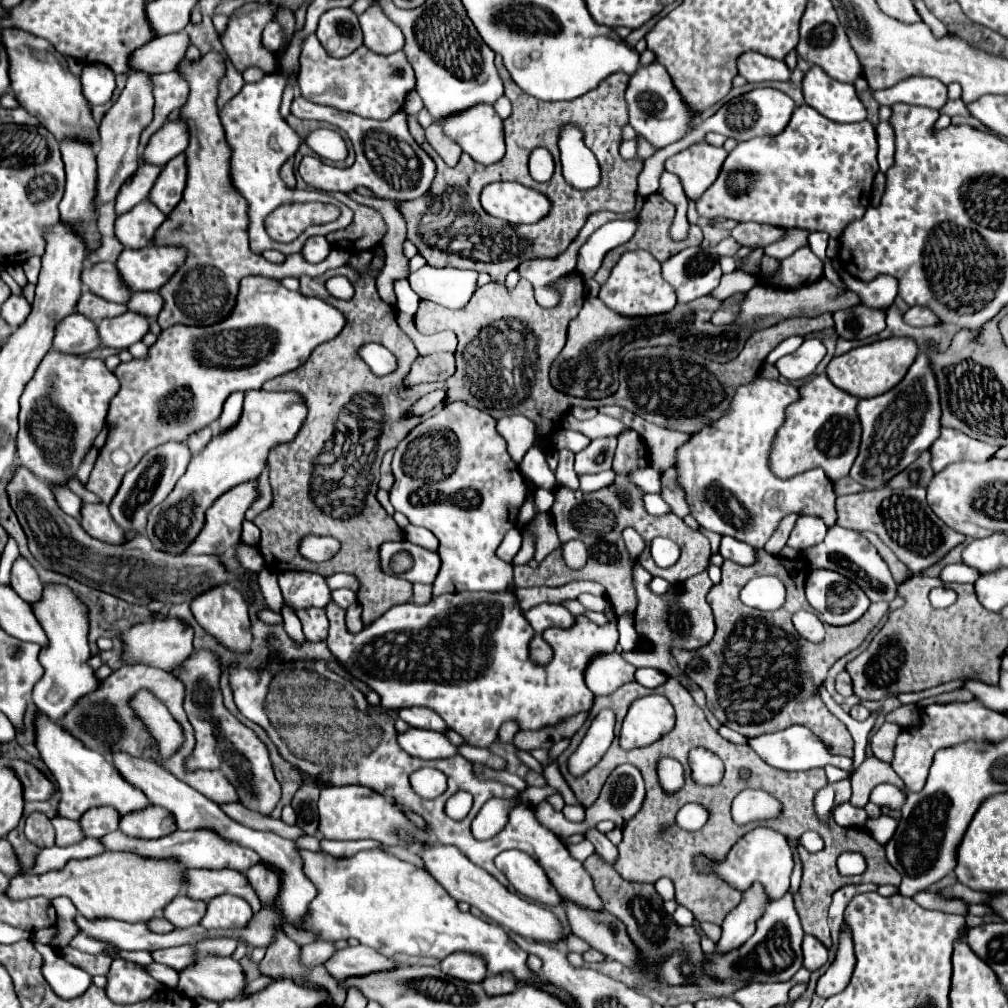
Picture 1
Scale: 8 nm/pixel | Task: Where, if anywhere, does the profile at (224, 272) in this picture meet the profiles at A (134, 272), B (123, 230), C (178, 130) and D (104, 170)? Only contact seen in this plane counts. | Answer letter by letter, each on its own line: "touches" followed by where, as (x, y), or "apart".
A: touches (181, 265)
B: touches (157, 229)
C: touches (189, 132)
D: apart

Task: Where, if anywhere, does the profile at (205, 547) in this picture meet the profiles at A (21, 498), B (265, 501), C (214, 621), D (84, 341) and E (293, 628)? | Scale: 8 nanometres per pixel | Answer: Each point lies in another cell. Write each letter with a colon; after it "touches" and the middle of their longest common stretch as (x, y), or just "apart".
A: touches (202, 554)
B: touches (256, 500)
C: apart
D: apart
E: apart

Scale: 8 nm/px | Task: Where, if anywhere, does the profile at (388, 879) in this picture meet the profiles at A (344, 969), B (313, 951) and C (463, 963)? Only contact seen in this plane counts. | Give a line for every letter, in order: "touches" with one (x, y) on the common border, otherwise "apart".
A: touches (375, 950)
B: touches (326, 939)
C: touches (473, 954)

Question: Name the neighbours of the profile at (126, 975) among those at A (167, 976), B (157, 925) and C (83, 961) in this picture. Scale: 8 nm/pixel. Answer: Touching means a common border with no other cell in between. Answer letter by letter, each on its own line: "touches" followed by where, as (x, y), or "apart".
A: touches (154, 976)
B: apart
C: touches (109, 966)

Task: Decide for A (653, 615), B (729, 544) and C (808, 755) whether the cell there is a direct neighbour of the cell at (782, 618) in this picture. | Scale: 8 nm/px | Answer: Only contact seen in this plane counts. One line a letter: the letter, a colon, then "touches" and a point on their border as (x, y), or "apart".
A: touches (684, 672)
B: touches (742, 564)
C: touches (809, 730)

